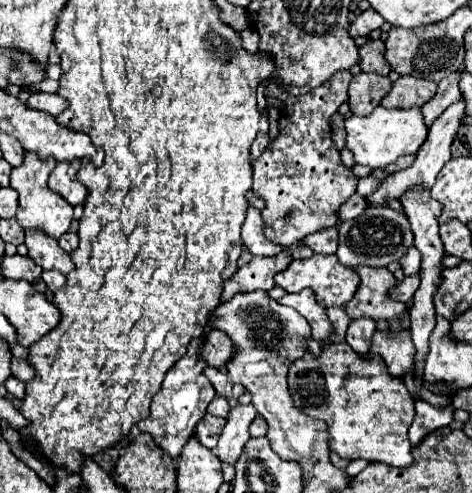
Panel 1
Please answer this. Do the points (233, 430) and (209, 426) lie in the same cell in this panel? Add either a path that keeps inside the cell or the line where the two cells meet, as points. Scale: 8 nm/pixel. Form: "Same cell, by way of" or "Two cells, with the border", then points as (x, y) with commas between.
Two cells, with the border (214, 451), (217, 447), (220, 435), (223, 431), (225, 425), (225, 418)

